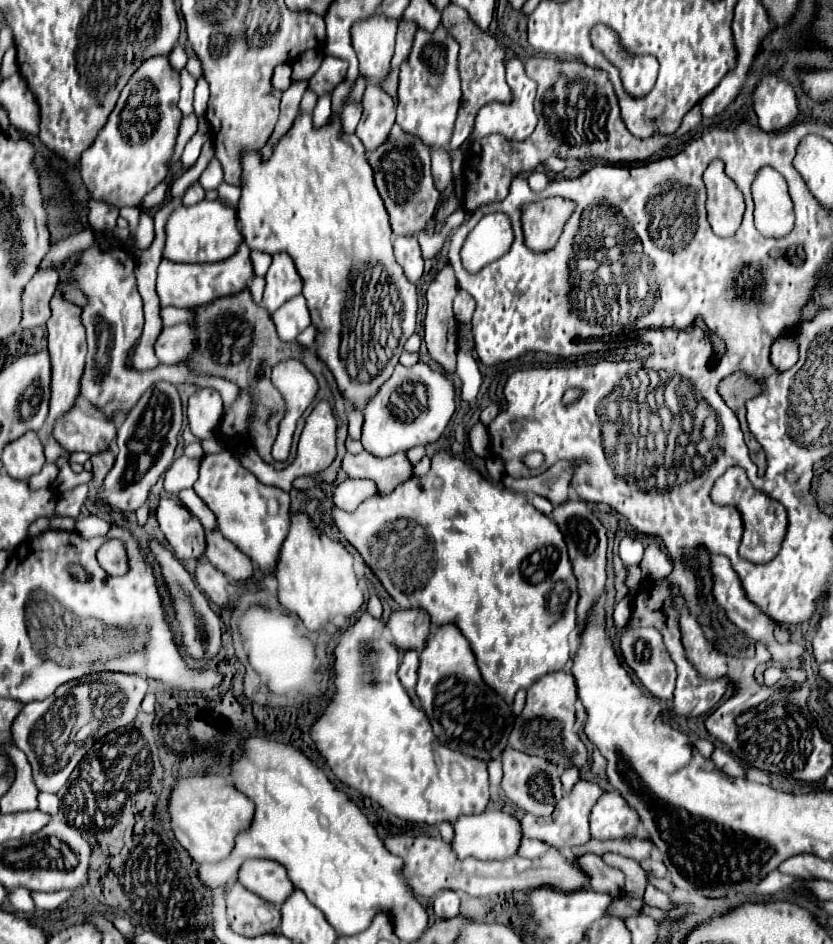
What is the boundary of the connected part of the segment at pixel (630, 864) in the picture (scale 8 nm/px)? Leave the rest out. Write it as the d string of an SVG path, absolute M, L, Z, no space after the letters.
M611 852L605 853L602 859L607 865L618 868L625 874L625 891L629 897L643 898L648 880L637 861Z

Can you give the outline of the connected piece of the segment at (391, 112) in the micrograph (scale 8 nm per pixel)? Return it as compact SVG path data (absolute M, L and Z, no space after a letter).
M375 83L367 85L363 95L363 117L355 129L355 135L365 145L367 153L381 147L395 123L395 101Z

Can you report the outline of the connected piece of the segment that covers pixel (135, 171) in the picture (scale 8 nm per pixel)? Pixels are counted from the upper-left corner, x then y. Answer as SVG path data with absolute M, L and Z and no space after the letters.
M163 55L149 57L131 75L105 127L81 155L81 179L93 197L111 201L117 207L139 205L169 175L169 161L183 117L177 107L179 89L179 73Z

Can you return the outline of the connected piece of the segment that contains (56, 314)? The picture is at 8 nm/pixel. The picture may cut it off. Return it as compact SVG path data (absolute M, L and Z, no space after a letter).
M61 293L53 295L51 301L51 319L47 321L49 329L49 359L51 359L51 399L49 399L49 419L45 427L45 435L51 435L57 417L69 413L81 393L81 377L85 371L85 355L87 355L87 341L83 325L79 323L79 307L61 299Z

